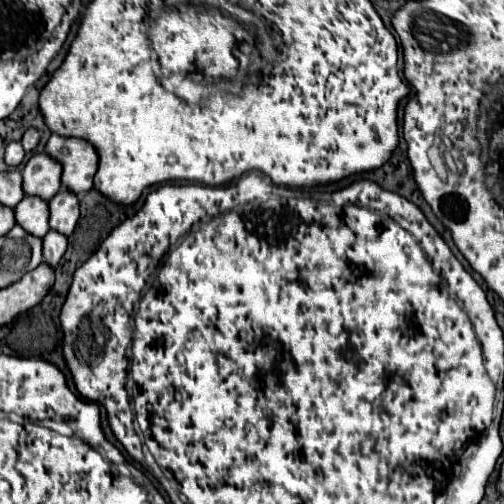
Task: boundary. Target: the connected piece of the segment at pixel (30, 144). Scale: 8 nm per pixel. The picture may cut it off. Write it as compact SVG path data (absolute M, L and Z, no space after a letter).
M28 128L28 130L24 132L24 136L22 136L22 146L24 146L24 150L34 150L34 148L38 146L38 142L40 142L40 132L38 132L36 128Z

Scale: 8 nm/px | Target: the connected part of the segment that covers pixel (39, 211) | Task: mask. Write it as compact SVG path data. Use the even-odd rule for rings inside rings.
M24 196L24 200L14 208L14 212L16 222L34 236L46 236L46 232L50 230L50 208L48 202L40 196Z

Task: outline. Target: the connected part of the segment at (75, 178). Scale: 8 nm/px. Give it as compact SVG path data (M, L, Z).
M52 134L46 144L46 152L64 166L62 184L78 196L92 190L94 174L98 170L98 152L88 140Z

